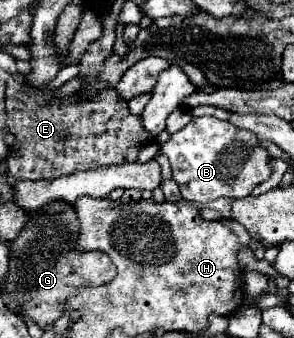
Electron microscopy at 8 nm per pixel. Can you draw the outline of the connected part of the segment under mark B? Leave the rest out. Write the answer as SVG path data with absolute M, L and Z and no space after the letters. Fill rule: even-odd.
M193 117L187 127L159 147L171 161L173 179L179 185L183 199L191 203L205 205L219 197L247 197L273 173L273 167L269 165L273 157L261 145L261 139L255 133L217 117Z

